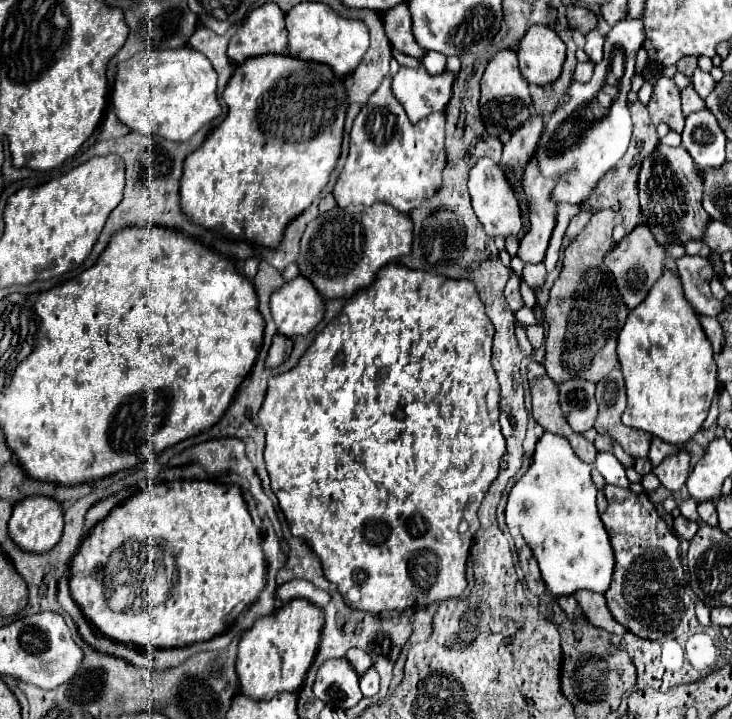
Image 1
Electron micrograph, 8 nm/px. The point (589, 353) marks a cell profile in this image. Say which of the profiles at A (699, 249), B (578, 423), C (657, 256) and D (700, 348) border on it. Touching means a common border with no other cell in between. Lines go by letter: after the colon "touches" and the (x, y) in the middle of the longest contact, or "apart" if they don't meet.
A: apart
B: touches (578, 377)
C: touches (613, 280)
D: touches (617, 339)

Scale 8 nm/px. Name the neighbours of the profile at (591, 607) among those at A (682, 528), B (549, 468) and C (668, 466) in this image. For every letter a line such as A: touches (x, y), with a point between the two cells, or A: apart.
A: apart
B: touches (589, 591)
C: apart

